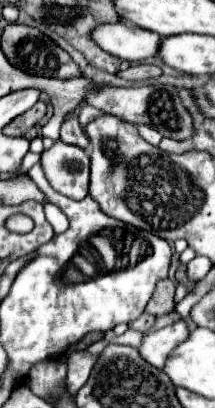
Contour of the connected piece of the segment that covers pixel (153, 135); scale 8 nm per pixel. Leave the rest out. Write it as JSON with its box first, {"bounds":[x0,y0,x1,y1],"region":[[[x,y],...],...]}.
{"bounds":[138,124,162,146],"region":[[[140,124],[140,126],[138,126],[138,132],[140,132],[140,136],[142,136],[148,144],[152,144],[152,146],[158,146],[158,142],[162,140],[162,134],[160,134],[154,126]]]}

